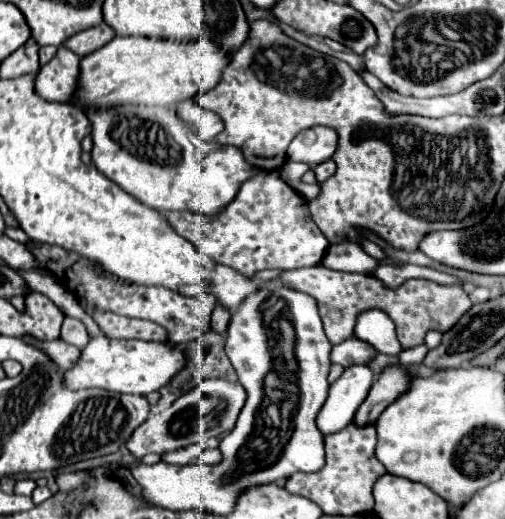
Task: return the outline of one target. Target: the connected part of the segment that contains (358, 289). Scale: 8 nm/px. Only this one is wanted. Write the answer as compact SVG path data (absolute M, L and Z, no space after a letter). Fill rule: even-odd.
M311 266L311 268L299 268L283 272L281 278L285 284L289 284L295 290L301 290L309 296L313 296L319 304L319 314L325 326L325 334L331 344L341 344L347 340L353 332L355 320L361 312L379 308L397 326L397 338L403 346L403 350L423 344L423 338L429 330L447 332L457 324L457 320L473 306L467 292L461 286L441 286L431 280L407 280L399 288L387 288L381 280L367 274L357 272L337 272L329 270L325 266ZM335 310L339 310L341 318L335 320Z

